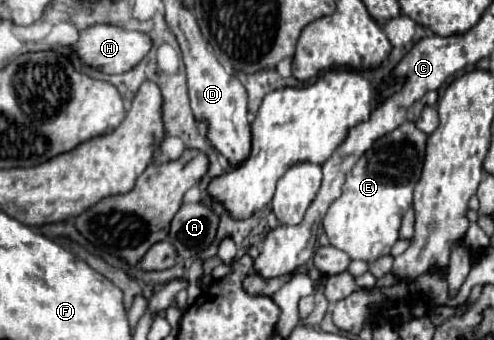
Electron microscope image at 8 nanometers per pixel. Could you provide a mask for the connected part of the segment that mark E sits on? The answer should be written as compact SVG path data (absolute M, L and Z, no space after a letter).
M405 121L395 131L383 135L373 147L357 161L347 175L343 195L335 199L323 217L323 229L329 243L345 251L351 259L375 261L389 255L391 247L399 239L399 225L405 211L413 201L413 187L419 181L423 159L425 159L427 135Z

